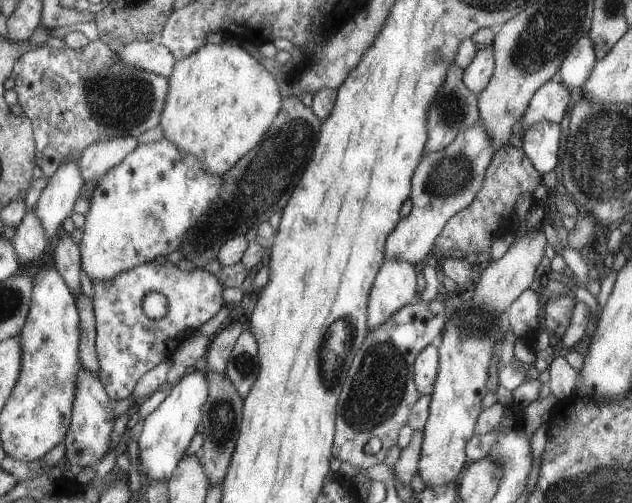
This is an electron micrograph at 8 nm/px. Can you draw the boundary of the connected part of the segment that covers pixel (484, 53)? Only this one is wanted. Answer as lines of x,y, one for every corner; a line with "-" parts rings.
491,44
477,50
471,64
463,69
462,81
477,96
488,85
493,72
494,54

